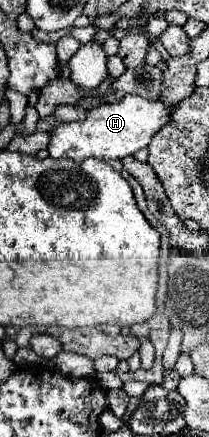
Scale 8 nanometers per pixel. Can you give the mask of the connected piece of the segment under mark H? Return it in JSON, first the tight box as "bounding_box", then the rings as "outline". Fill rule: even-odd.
{"bounding_box":[50,97,170,163],"outline":[[[124,97],[120,103],[104,103],[86,113],[84,121],[60,123],[50,131],[50,157],[68,157],[76,163],[86,157],[96,159],[122,159],[134,155],[138,149],[148,147],[152,135],[170,123],[170,109],[166,109],[160,101],[148,101],[144,97]],[[78,133],[78,145],[74,145],[74,137]]]}

